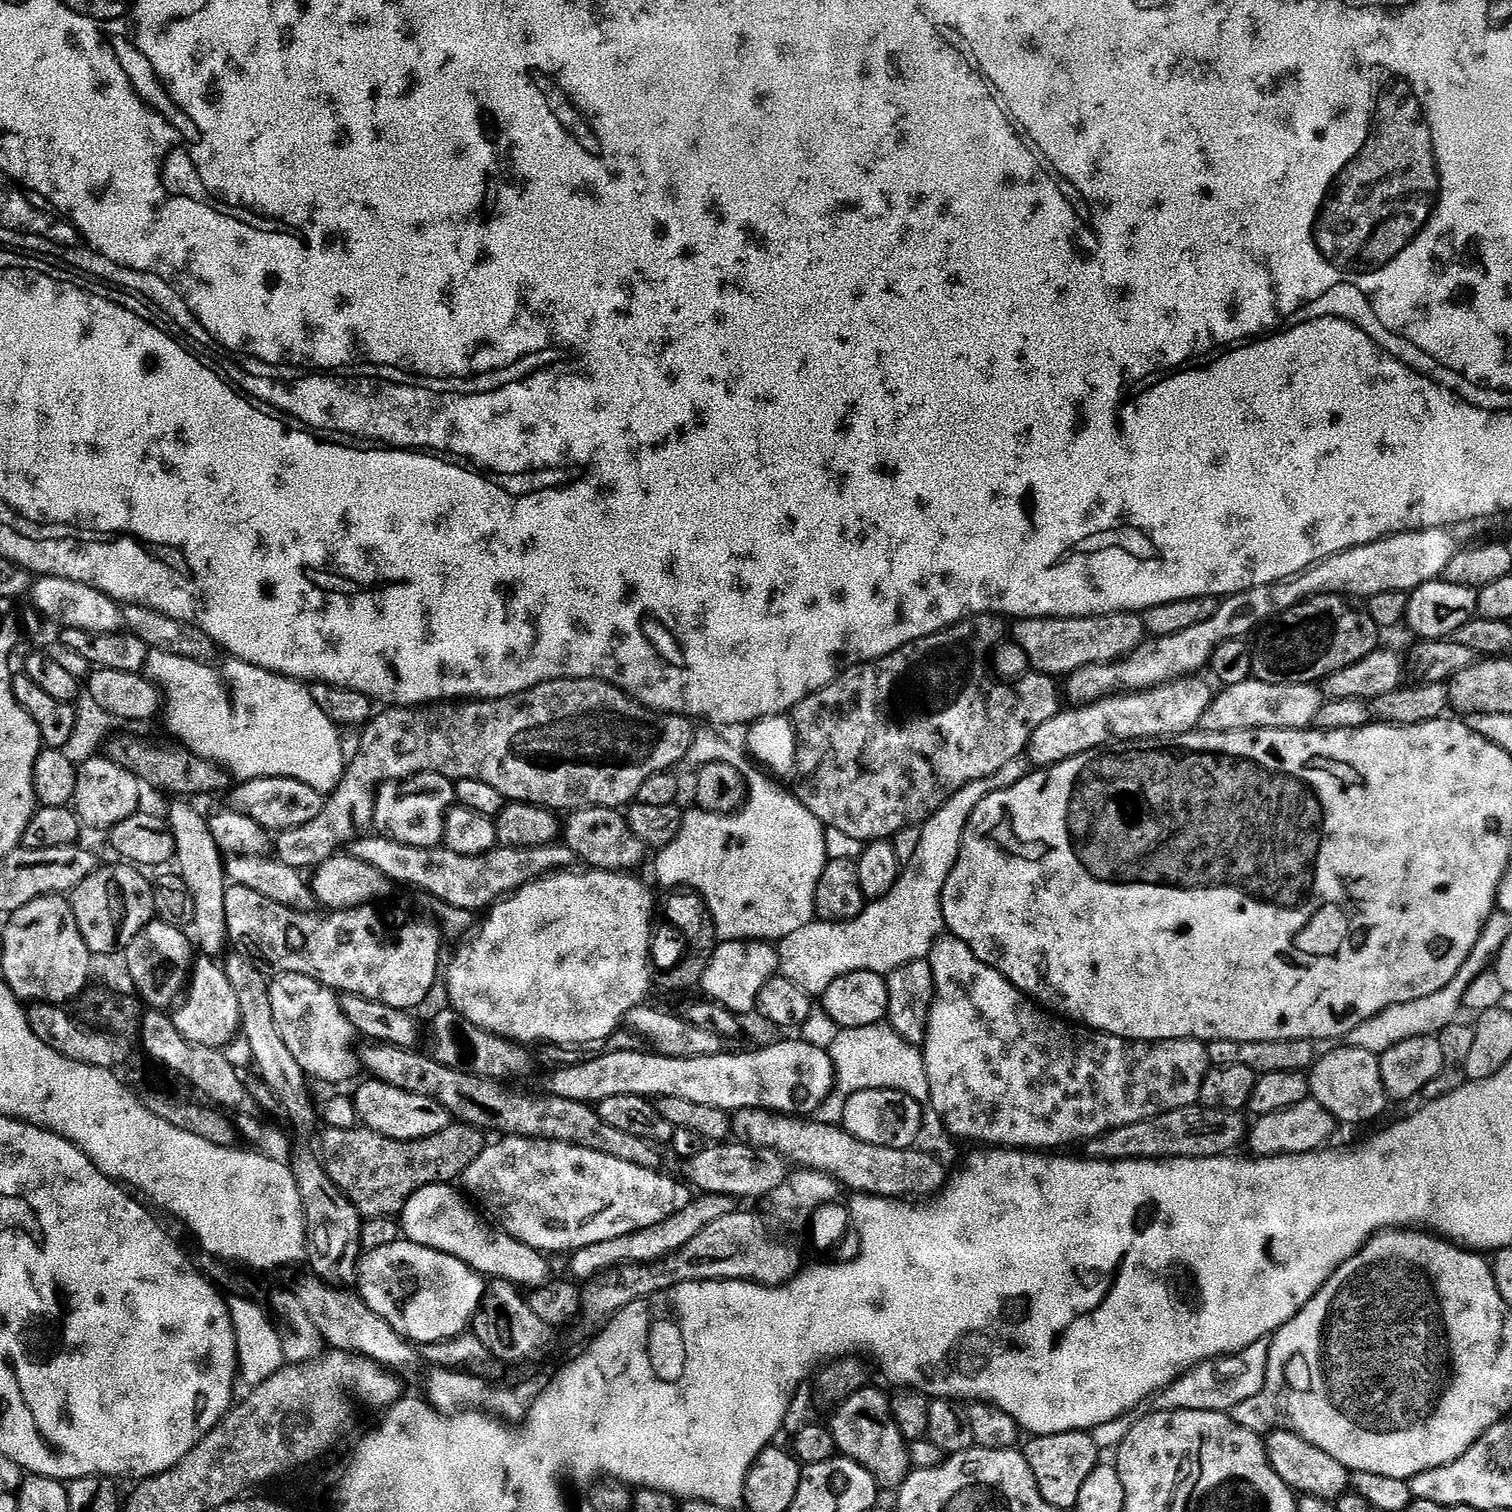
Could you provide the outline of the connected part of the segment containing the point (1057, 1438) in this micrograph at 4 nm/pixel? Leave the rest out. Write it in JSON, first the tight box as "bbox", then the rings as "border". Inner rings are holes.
{"bbox":[1023,1432,1101,1510],"border":[[[1088,1432],[1032,1436],[1029,1444],[1023,1445],[1024,1457],[1034,1474],[1034,1482],[1042,1498],[1046,1498],[1046,1502],[1050,1502],[1050,1506],[1054,1506],[1057,1510],[1075,1509],[1078,1493],[1082,1491],[1086,1478],[1090,1478],[1096,1465],[1101,1463],[1100,1448],[1092,1436],[1095,1435]]]}

